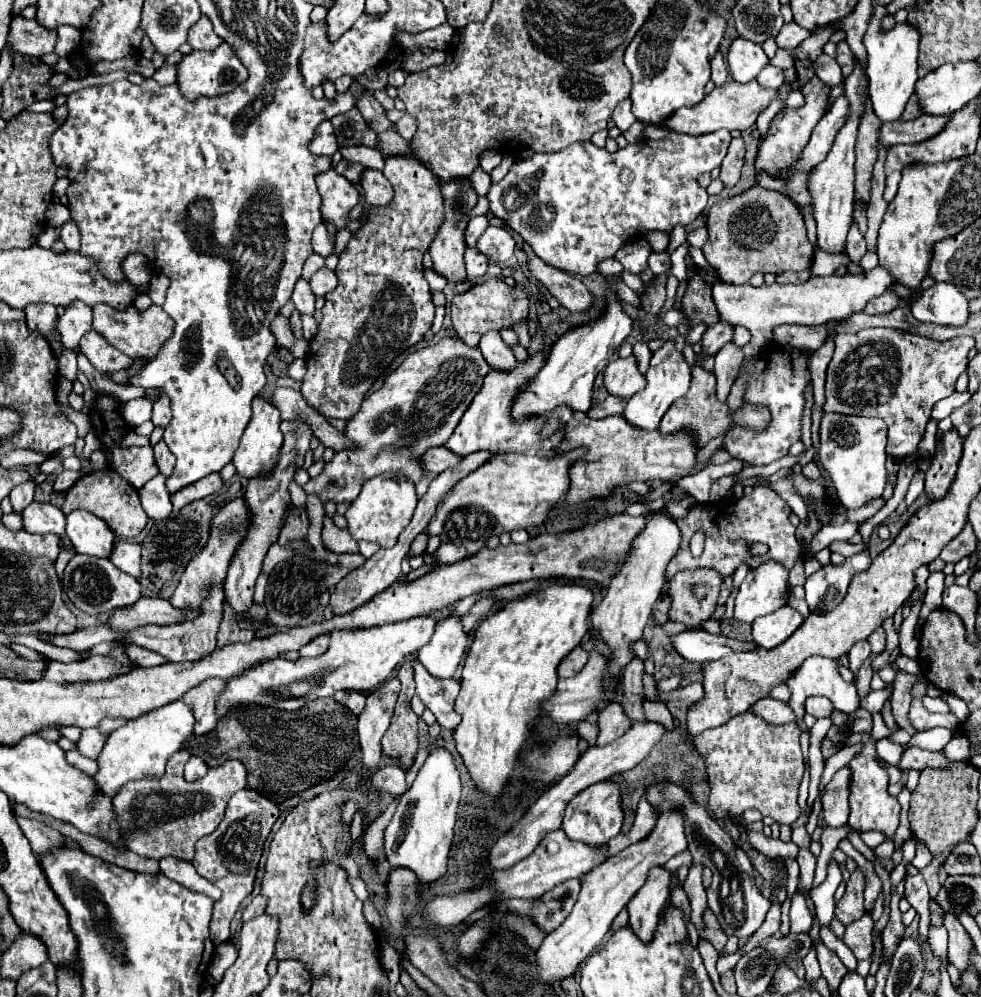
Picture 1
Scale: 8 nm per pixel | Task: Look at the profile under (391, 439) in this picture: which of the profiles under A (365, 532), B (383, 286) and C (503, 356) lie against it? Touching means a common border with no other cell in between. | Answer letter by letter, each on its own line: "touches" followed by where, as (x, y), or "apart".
A: touches (380, 474)
B: touches (359, 406)
C: touches (484, 358)

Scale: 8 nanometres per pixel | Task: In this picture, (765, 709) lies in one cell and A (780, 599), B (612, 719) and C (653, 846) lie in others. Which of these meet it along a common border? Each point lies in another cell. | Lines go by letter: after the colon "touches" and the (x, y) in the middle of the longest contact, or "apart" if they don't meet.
A: apart
B: apart
C: apart

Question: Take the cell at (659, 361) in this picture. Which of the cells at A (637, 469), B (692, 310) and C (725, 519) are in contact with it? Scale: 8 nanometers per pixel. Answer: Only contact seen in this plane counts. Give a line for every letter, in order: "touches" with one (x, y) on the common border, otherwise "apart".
A: touches (637, 426)
B: apart
C: apart

